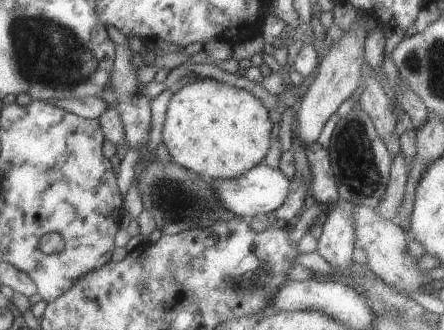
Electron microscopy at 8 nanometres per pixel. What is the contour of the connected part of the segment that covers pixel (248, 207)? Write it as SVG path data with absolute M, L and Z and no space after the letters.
M263 162L255 165L239 178L206 181L214 188L219 200L227 210L234 212L236 216L251 219L259 213L271 216L287 200L292 179L286 177L278 168L274 169Z

